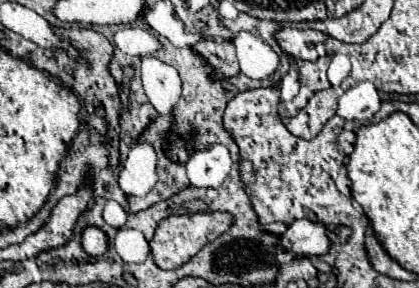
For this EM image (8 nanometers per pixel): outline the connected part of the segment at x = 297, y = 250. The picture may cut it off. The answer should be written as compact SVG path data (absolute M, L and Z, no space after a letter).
M307 218L295 220L281 236L283 248L297 256L321 256L329 252L329 236L323 222L311 222Z

